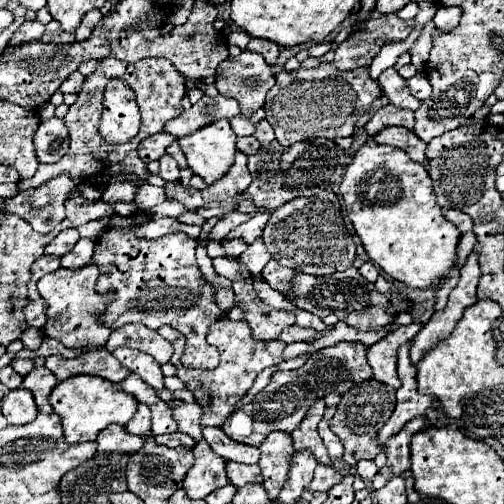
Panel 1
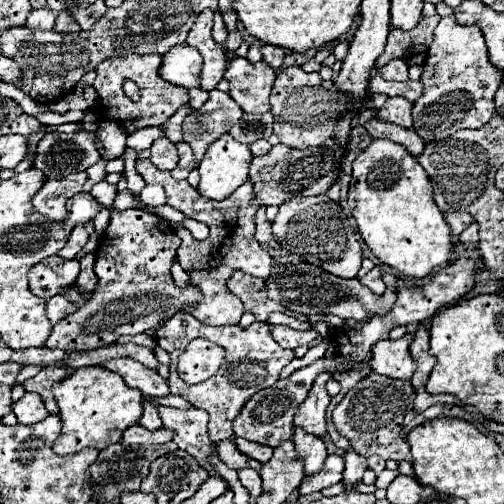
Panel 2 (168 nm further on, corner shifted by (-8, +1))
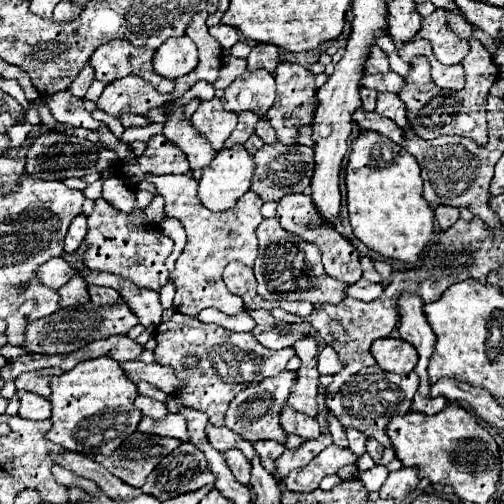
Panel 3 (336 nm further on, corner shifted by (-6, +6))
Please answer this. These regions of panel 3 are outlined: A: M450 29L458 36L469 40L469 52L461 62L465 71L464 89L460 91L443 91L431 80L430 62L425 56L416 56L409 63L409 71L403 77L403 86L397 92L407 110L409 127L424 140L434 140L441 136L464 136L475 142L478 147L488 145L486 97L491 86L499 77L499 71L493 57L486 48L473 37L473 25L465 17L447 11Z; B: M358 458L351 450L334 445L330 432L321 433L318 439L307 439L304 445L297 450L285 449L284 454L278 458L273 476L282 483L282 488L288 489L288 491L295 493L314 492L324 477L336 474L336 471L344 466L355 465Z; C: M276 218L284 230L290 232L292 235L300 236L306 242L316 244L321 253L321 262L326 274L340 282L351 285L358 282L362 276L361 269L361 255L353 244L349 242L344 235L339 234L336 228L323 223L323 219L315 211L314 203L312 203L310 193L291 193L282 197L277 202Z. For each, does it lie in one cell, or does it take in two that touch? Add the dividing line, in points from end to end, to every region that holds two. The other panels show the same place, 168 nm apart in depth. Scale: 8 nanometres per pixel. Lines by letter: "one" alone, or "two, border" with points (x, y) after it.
A: one
B: two, border (332, 443), (324, 447), (306, 465), (292, 469), (281, 481)
C: one

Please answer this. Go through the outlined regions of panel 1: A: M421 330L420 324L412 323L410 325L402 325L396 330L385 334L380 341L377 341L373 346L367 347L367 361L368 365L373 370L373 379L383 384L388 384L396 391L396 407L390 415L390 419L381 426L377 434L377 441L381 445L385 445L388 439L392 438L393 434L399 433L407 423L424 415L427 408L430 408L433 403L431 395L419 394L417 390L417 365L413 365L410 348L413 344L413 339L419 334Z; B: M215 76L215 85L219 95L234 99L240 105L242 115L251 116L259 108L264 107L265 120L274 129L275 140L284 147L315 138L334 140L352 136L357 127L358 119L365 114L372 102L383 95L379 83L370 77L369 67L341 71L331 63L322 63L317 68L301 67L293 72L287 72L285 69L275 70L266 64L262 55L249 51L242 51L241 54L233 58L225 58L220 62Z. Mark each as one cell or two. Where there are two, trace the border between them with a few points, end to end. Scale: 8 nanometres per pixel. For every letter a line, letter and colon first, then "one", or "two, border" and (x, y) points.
A: two, border (412, 341), (406, 341), (397, 350), (396, 371), (400, 380), (397, 389)
B: two, border (276, 70), (274, 82), (266, 92), (263, 106)

